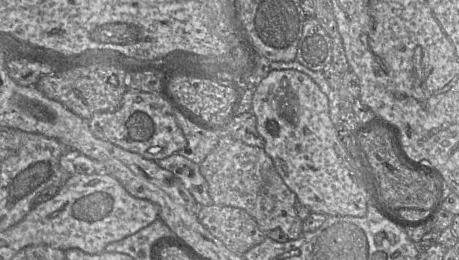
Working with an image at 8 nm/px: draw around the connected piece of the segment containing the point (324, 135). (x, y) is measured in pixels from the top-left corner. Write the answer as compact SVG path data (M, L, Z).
M294 69L271 71L255 88L251 112L257 119L257 131L265 140L265 152L273 160L284 183L297 196L298 202L313 213L327 216L366 215L370 174L342 144L340 134L331 121L328 97L309 76Z

